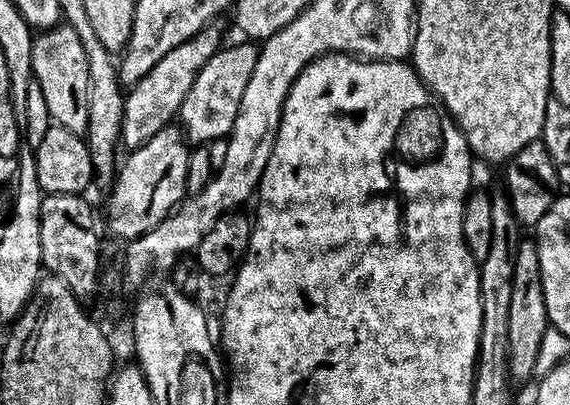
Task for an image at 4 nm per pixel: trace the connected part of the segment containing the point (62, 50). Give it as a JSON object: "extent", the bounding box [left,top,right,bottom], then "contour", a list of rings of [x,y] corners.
{"extent":[32,25,90,135],"contour":[[[67,25],[41,30],[32,40],[32,78],[42,85],[46,97],[49,120],[57,127],[70,129],[70,133],[84,135],[90,117],[90,73],[86,65],[86,49],[78,41],[78,33]]]}

